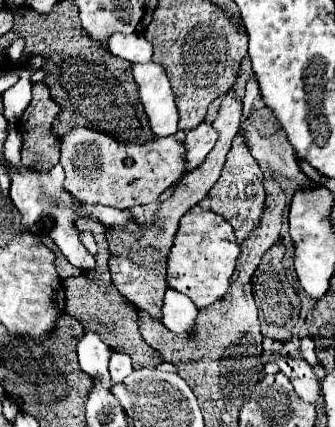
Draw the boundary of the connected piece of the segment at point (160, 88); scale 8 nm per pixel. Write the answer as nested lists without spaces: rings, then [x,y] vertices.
[[[158,63],[134,65],[134,79],[140,87],[140,101],[150,119],[150,127],[158,137],[178,131],[178,109],[170,89],[170,81]]]

